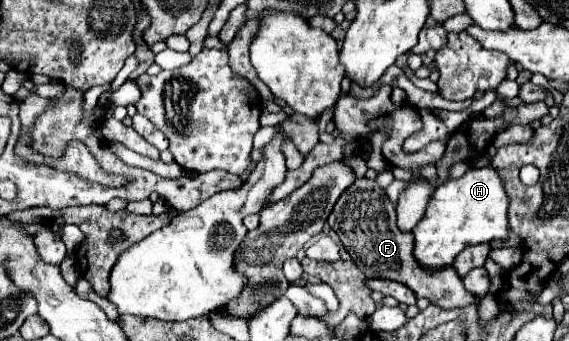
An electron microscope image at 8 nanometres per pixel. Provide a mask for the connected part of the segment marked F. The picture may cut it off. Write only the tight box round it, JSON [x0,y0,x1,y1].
[327,178,479,308]

